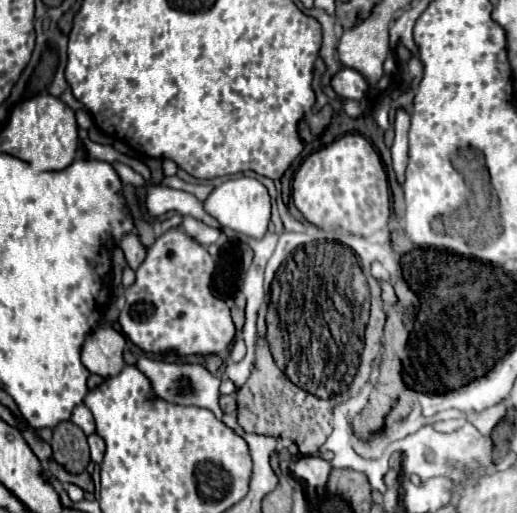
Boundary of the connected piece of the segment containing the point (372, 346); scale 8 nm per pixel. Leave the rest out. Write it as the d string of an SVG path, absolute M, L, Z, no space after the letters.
M367 275L367 279L369 279L369 287L371 287L371 317L369 317L369 323L365 329L365 351L369 351L369 355L363 355L363 357L367 361L373 361L375 355L379 353L379 339L383 335L385 311L383 311L383 303L381 303L379 281L373 279L371 275Z

